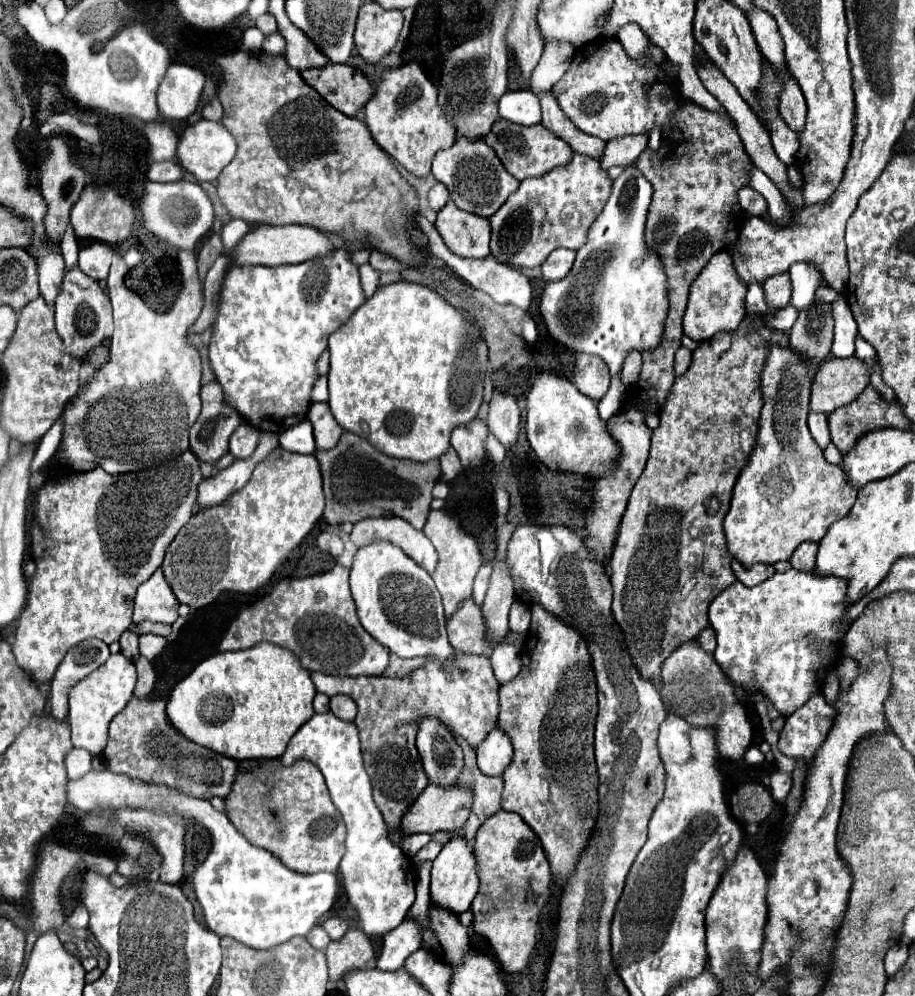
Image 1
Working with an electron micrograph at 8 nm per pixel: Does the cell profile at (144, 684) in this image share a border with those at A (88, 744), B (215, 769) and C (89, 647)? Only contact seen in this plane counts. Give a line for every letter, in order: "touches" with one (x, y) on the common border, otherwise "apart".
A: touches (136, 679)
B: touches (140, 697)
C: apart

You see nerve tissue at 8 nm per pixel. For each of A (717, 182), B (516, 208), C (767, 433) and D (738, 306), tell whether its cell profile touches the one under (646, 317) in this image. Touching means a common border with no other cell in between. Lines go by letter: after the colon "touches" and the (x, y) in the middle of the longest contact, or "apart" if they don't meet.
A: touches (656, 254)
B: touches (597, 216)
C: apart
D: apart

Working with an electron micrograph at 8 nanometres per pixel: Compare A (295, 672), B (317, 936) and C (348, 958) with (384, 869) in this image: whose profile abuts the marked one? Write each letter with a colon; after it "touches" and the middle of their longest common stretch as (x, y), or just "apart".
A: touches (294, 733)
B: apart
C: touches (365, 932)

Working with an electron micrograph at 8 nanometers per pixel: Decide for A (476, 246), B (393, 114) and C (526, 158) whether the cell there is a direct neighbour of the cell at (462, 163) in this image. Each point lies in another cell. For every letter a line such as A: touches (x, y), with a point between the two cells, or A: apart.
A: touches (467, 211)
B: touches (440, 151)
C: touches (500, 159)

